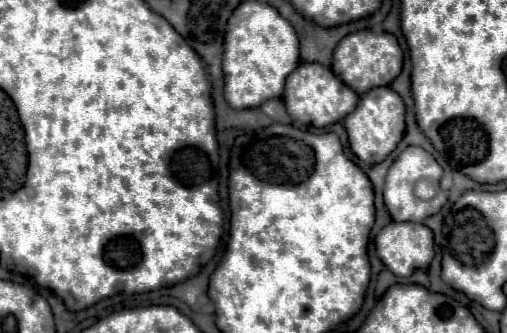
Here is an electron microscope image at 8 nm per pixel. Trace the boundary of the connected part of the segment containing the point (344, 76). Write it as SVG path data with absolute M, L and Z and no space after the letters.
M369 29L349 33L339 41L333 53L333 73L347 83L355 93L365 93L371 87L383 87L391 85L395 77L403 69L403 51L391 33L373 33Z

